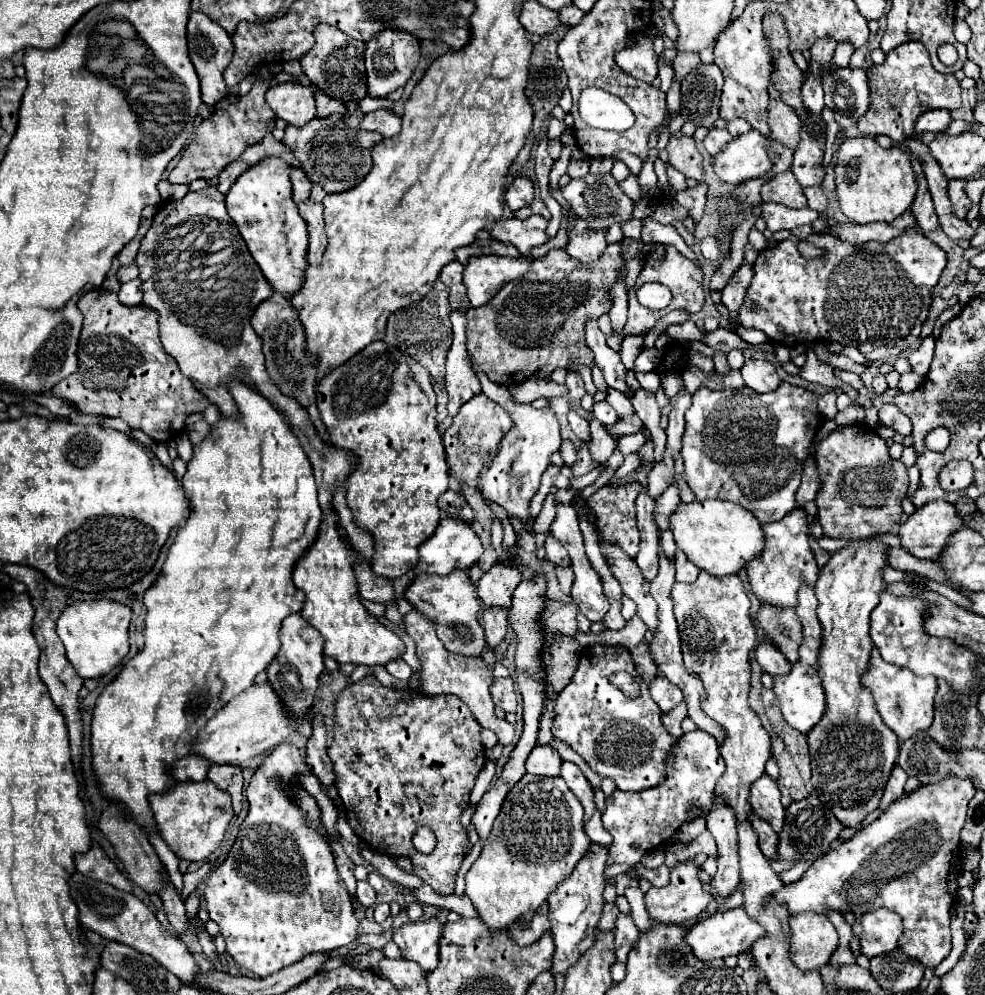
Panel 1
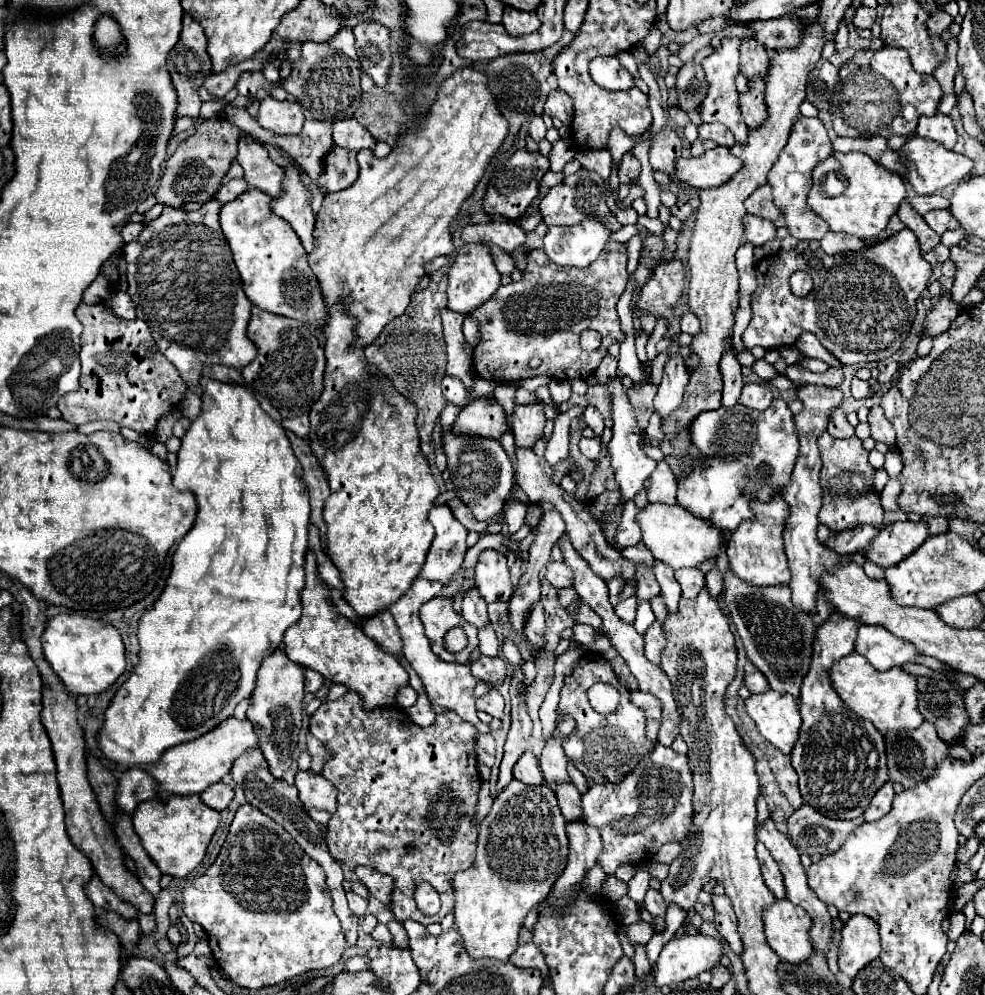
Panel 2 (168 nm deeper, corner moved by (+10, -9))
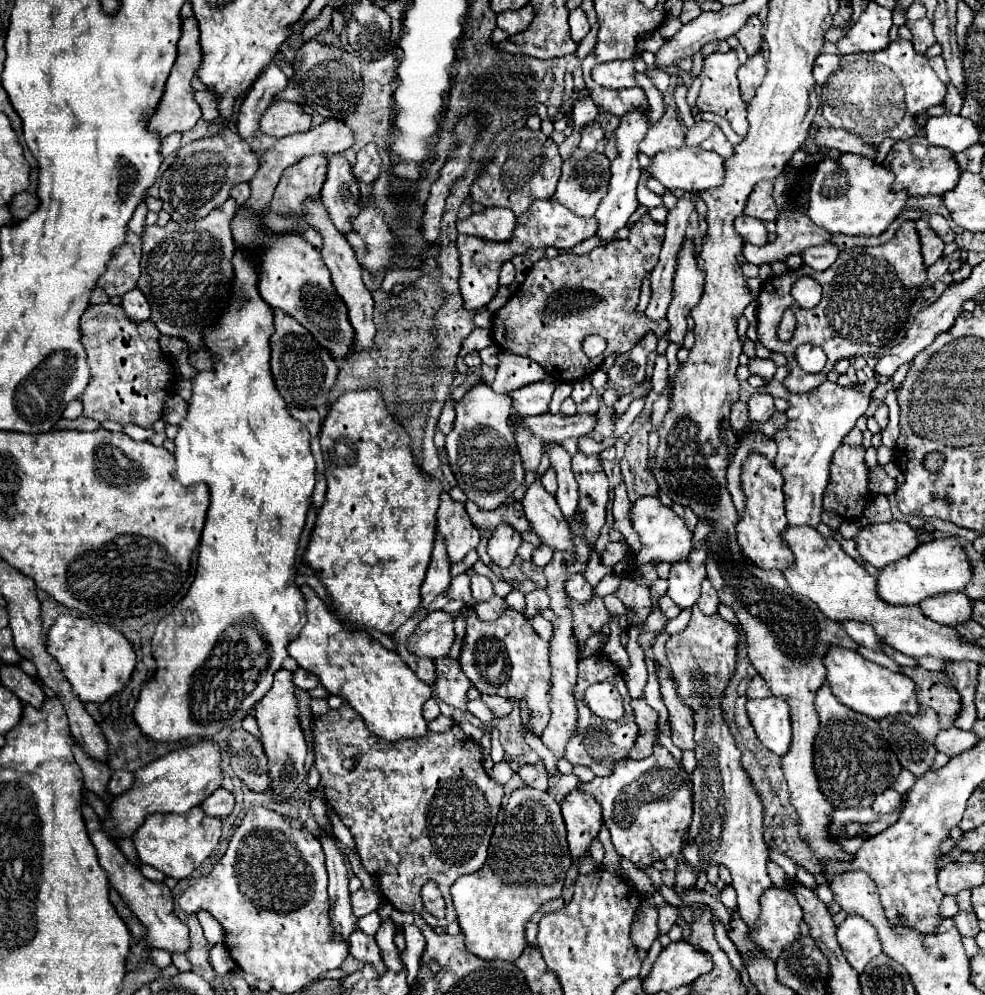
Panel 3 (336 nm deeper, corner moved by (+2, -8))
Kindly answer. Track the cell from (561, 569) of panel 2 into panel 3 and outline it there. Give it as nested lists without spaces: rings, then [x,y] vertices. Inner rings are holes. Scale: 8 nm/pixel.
[[[573,574],[565,582],[565,592],[567,592],[569,598],[573,598],[573,600],[577,600],[581,604],[593,596],[593,588],[591,588],[591,584],[587,584],[583,574]]]

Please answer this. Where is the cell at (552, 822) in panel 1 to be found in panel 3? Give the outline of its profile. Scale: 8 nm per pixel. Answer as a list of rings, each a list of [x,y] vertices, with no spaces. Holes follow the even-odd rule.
[[[523,786],[513,790],[507,806],[503,806],[501,810],[501,820],[493,830],[489,856],[483,868],[473,874],[465,874],[457,878],[451,888],[453,904],[457,910],[457,922],[465,934],[467,950],[483,960],[501,958],[515,962],[527,946],[525,924],[545,902],[561,896],[569,868],[571,868],[571,856],[567,848],[567,830],[559,802],[547,790],[537,790],[533,786]]]

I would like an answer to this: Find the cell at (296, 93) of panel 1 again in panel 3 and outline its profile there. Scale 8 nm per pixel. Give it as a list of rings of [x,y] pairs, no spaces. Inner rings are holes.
[[[273,102],[261,118],[261,132],[277,138],[295,132],[307,132],[309,128],[311,114],[307,114],[299,104],[293,102]]]

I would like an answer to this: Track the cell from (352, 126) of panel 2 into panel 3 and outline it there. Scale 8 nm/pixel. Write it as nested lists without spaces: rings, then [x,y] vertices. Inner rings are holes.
[[[325,120],[323,124],[319,124],[317,128],[311,128],[309,132],[303,132],[303,134],[291,134],[291,136],[285,136],[281,138],[273,148],[269,148],[261,158],[259,158],[259,170],[257,174],[253,176],[253,180],[249,182],[251,186],[251,198],[247,200],[249,208],[255,210],[255,208],[265,208],[269,206],[269,200],[273,198],[273,192],[275,192],[275,186],[281,178],[281,172],[299,162],[303,156],[309,156],[309,154],[335,154],[335,152],[345,152],[353,146],[353,130],[341,122],[341,120]]]

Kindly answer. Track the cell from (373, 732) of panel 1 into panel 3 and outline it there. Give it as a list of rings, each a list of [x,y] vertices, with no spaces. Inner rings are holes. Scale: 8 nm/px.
[[[343,704],[341,708],[337,710],[329,710],[327,716],[323,716],[321,720],[315,722],[313,726],[313,750],[315,750],[315,766],[321,774],[321,782],[327,786],[325,788],[325,794],[327,794],[327,804],[339,814],[341,822],[351,830],[353,838],[355,838],[355,844],[357,844],[357,852],[359,852],[359,858],[361,858],[361,864],[363,868],[373,876],[377,878],[377,884],[383,892],[383,896],[401,912],[419,912],[425,922],[429,926],[447,926],[451,922],[455,922],[457,914],[455,914],[455,908],[453,908],[453,902],[451,902],[451,884],[463,876],[463,874],[471,874],[471,872],[477,872],[483,864],[485,864],[485,858],[487,858],[487,846],[489,846],[489,838],[493,834],[493,828],[497,824],[497,816],[499,816],[499,808],[501,808],[501,798],[503,798],[503,786],[493,782],[489,778],[489,774],[485,772],[483,768],[483,750],[481,746],[469,738],[459,726],[453,726],[451,730],[443,732],[443,734],[437,734],[437,732],[427,732],[423,738],[405,738],[405,740],[399,740],[399,744],[387,744],[387,742],[381,742],[377,740],[375,736],[371,736],[371,732],[365,728],[365,722],[361,720],[361,716],[357,716],[357,712],[353,712],[353,708],[349,708],[349,704]],[[427,880],[435,880],[445,896],[445,902],[447,902],[447,916],[443,920],[431,916],[429,912],[425,912],[423,904],[421,904],[421,886],[427,882]]]

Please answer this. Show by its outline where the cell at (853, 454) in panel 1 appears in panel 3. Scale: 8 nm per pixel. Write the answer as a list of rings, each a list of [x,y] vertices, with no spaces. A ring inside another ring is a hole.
[[[841,444],[841,448],[837,448],[837,452],[833,454],[831,478],[829,478],[825,496],[823,496],[823,508],[837,512],[845,520],[857,520],[859,516],[863,516],[863,510],[871,498],[869,472],[871,470],[865,464],[865,446],[863,444],[859,444],[859,446]]]

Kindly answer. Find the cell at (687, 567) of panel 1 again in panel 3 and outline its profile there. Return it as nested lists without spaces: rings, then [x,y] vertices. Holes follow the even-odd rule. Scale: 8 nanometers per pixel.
[[[705,578],[703,584],[701,584],[701,596],[699,596],[699,600],[697,600],[697,606],[699,606],[701,612],[705,612],[705,614],[713,614],[713,612],[717,612],[719,598],[717,598],[715,588],[709,584],[707,578]]]

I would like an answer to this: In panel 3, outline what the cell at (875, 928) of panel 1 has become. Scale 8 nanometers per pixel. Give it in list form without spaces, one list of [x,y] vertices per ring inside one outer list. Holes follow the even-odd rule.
[[[847,916],[837,928],[837,942],[847,962],[861,974],[863,968],[883,952],[877,930],[861,916]]]

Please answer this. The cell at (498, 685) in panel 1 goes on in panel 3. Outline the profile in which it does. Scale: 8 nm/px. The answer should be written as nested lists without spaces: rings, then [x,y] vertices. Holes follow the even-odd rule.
[[[483,694],[481,700],[485,702],[485,706],[497,716],[497,718],[505,718],[511,710],[513,710],[513,702],[509,698],[503,698],[503,696],[489,696],[489,694]]]

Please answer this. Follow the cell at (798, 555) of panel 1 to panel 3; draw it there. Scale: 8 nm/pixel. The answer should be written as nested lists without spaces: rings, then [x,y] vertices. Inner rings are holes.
[[[751,454],[743,462],[743,474],[741,474],[741,488],[745,494],[745,514],[737,524],[737,542],[753,564],[757,564],[763,570],[787,570],[793,568],[793,552],[789,544],[783,540],[783,532],[787,528],[787,518],[785,518],[785,508],[783,508],[783,480],[781,474],[765,456],[761,454]]]

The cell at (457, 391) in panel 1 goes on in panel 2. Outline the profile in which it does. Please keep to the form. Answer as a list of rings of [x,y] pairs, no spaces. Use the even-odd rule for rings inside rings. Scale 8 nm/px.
[[[449,375],[443,377],[443,395],[447,401],[451,401],[455,405],[467,405],[467,403],[475,401],[463,383],[457,377],[449,377]]]

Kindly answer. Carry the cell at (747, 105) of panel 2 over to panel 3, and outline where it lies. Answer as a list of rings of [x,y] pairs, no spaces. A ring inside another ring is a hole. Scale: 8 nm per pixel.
[[[763,52],[755,54],[753,58],[747,60],[745,66],[739,68],[739,84],[741,84],[741,96],[743,100],[749,104],[755,96],[755,90],[759,88],[759,84],[763,82],[767,72],[767,60],[763,56]]]

